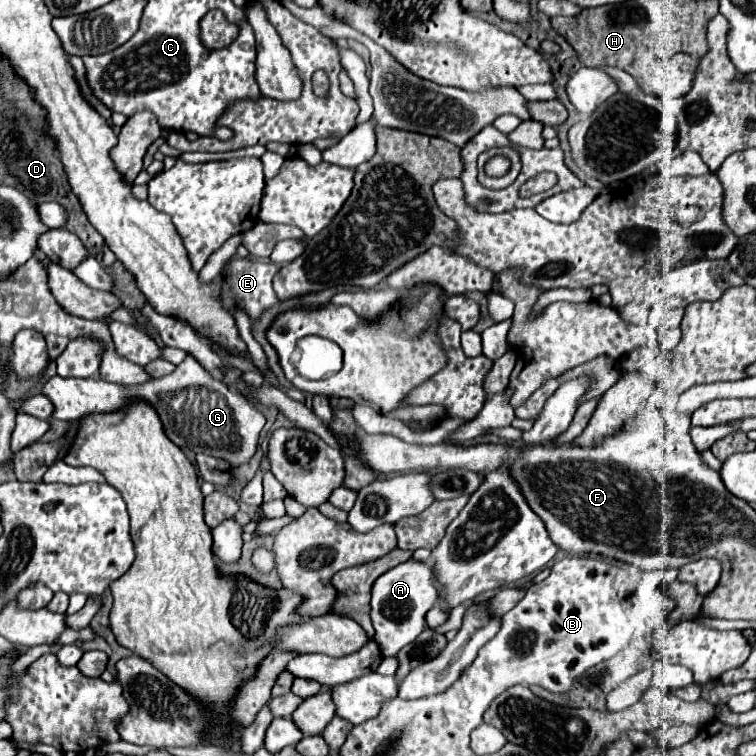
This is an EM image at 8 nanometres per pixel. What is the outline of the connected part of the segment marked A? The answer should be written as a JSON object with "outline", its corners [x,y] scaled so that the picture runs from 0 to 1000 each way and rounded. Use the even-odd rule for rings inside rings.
{"outline":[[[549,739],[533,742],[533,747],[522,747],[520,753],[509,755],[496,769],[493,782],[491,782],[491,821],[493,821],[493,829],[496,829],[493,845],[499,848],[499,853],[501,853],[501,858],[509,869],[525,866],[528,858],[546,851],[546,845],[562,832],[562,811],[573,803],[575,795],[578,795],[578,779],[573,774],[573,753],[560,742],[549,742]]]}

